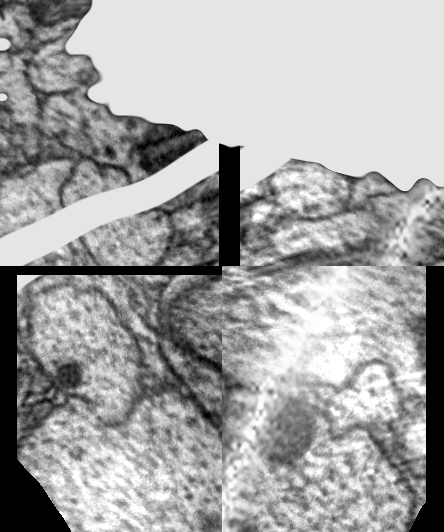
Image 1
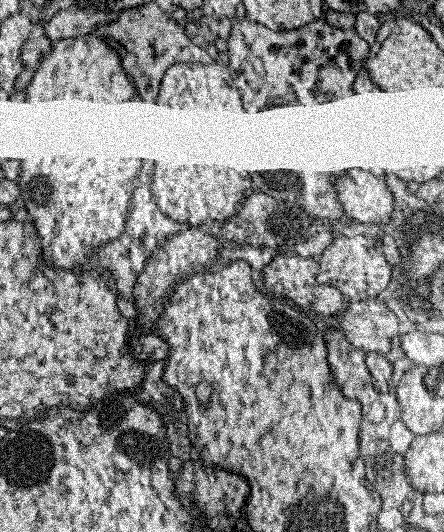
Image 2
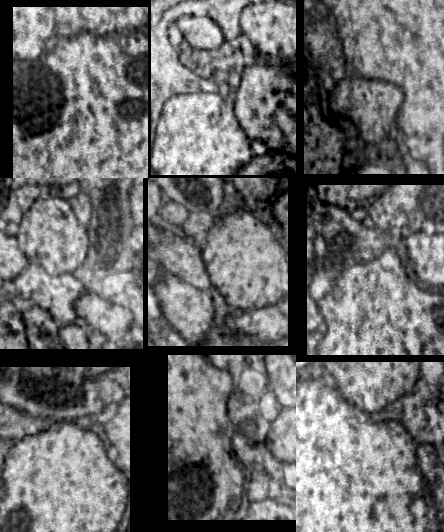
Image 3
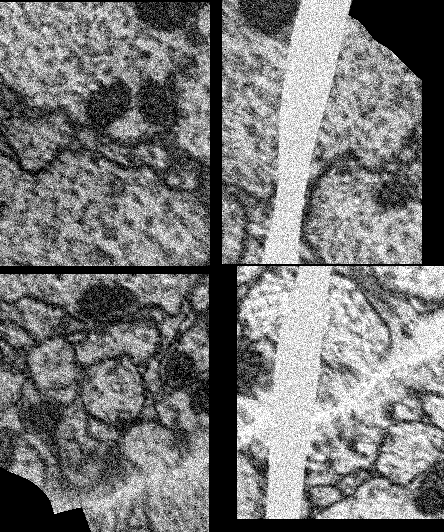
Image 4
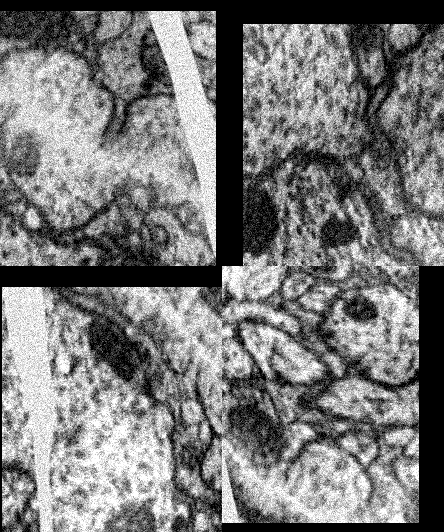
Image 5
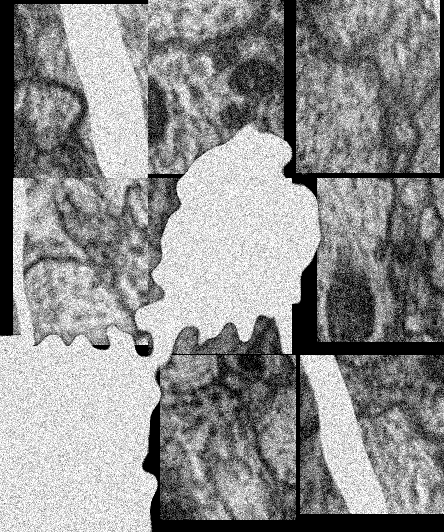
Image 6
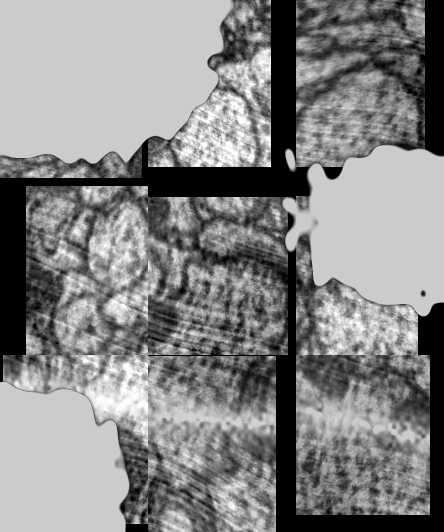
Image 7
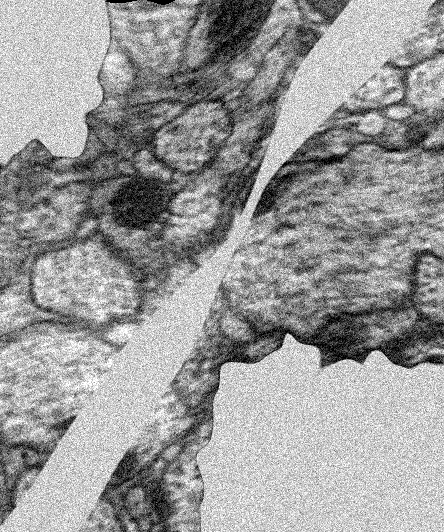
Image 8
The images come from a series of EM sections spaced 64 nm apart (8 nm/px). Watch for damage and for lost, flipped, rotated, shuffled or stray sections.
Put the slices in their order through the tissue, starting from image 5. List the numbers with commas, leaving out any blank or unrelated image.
5, 8, 3, 6, 2, 4, 7, 1

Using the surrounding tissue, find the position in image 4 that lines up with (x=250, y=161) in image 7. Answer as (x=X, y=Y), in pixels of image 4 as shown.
(x=340, y=282)

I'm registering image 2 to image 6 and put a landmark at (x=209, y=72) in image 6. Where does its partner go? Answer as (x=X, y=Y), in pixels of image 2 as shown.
(x=95, y=431)

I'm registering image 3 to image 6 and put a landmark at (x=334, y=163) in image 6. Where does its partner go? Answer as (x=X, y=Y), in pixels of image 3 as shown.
(x=377, y=527)

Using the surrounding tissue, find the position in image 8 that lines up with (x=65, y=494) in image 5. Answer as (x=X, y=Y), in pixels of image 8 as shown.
(x=437, y=238)

